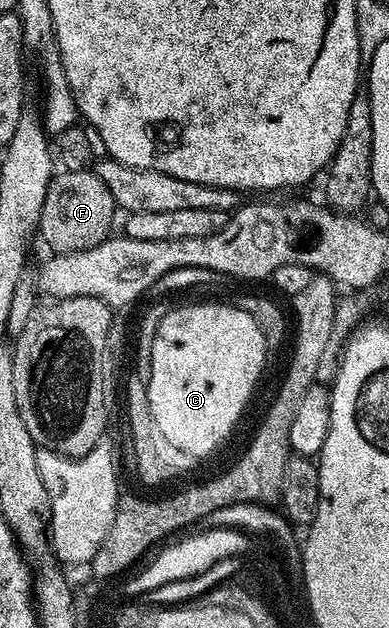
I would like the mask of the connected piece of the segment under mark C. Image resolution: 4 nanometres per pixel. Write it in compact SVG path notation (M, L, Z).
M233 302L226 303L186 303L183 307L178 305L171 306L170 312L159 323L159 327L155 331L155 340L152 341L151 353L151 373L147 383L147 399L152 409L152 417L159 427L160 433L164 435L168 442L176 447L176 449L184 453L194 454L199 457L210 455L230 434L234 431L234 426L238 423L238 418L242 415L242 410L246 407L246 402L250 399L250 394L254 391L254 386L258 383L258 378L262 375L262 370L266 367L266 353L268 346L266 336L261 331L260 325L253 317L245 312L244 309L236 308Z

